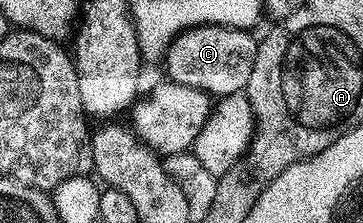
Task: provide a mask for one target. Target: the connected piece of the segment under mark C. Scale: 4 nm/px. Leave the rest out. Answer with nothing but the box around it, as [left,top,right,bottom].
[162,26,258,94]

